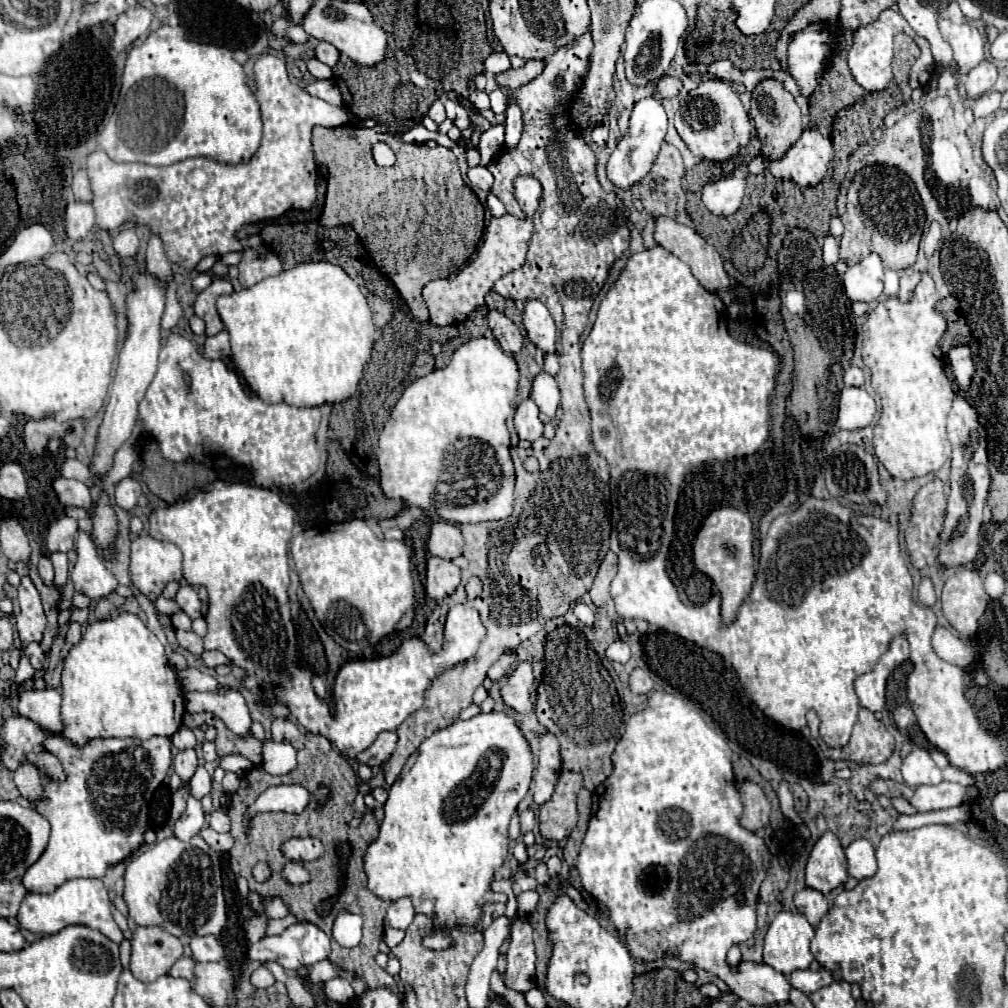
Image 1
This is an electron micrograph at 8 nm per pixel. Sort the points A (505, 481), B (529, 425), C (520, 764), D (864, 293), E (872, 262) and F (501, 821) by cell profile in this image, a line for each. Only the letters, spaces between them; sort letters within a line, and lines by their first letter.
A
B
C F
D E

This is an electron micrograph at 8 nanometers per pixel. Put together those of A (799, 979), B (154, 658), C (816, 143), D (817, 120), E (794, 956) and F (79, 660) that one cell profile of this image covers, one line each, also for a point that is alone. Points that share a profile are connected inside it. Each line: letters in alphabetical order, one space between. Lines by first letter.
A
B F
C
D
E

